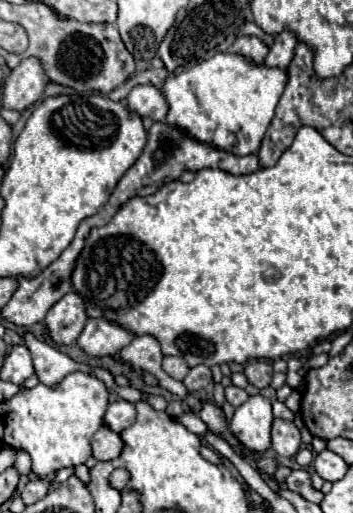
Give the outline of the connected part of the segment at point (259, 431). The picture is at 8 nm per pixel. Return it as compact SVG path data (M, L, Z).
M257 394L249 396L249 400L235 410L229 430L241 446L255 454L263 454L271 446L271 422L271 400Z

